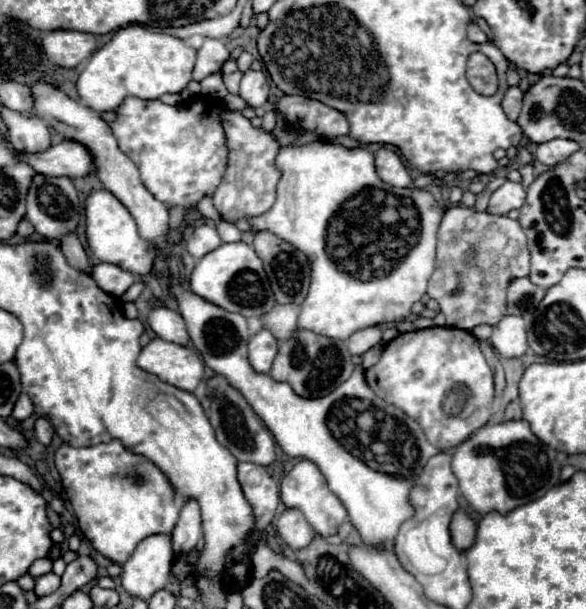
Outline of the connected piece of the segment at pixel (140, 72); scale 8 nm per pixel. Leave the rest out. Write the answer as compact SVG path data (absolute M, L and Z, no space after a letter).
M143 24L120 28L114 38L98 48L88 64L82 68L76 88L82 104L96 112L116 110L126 96L140 100L156 100L166 92L180 94L192 80L196 50L186 46L180 38L168 36L162 29Z

